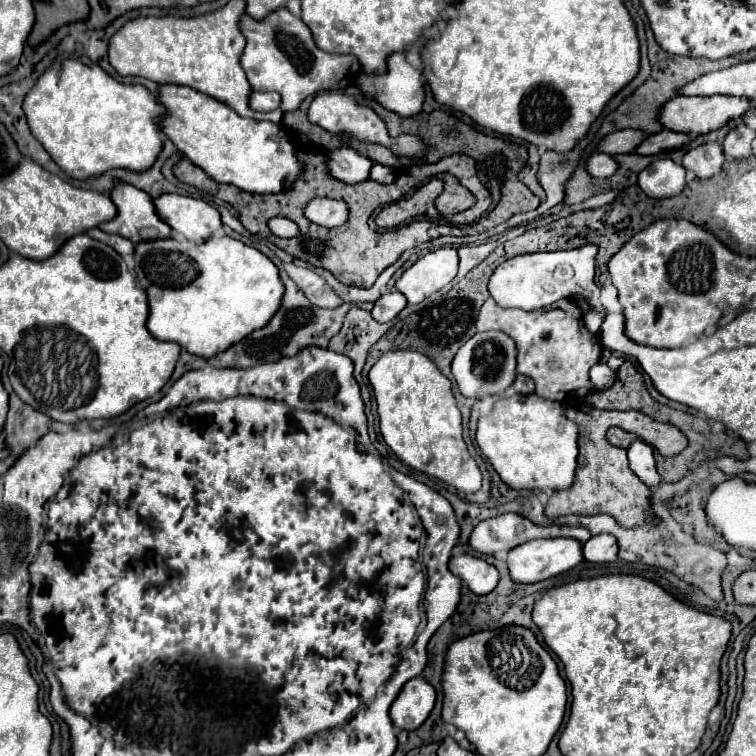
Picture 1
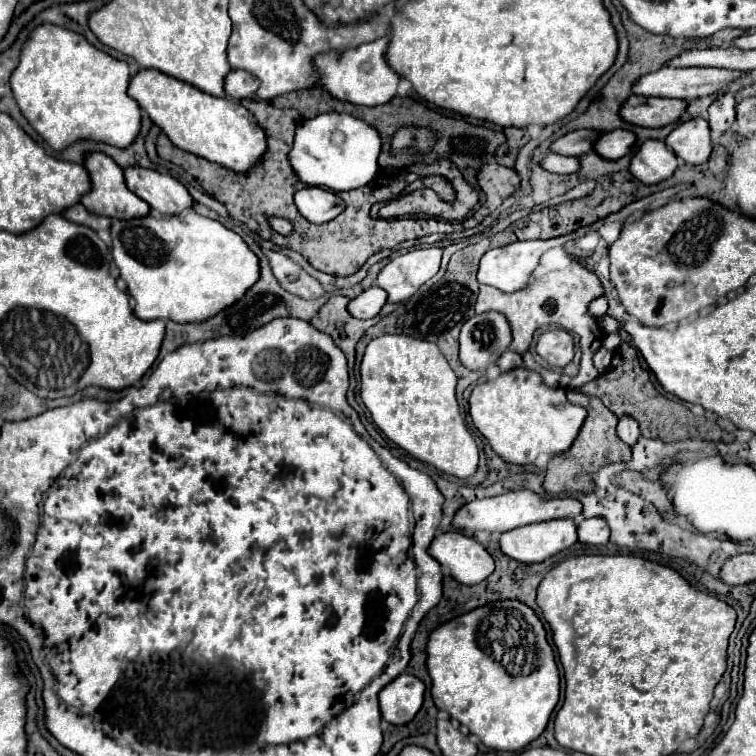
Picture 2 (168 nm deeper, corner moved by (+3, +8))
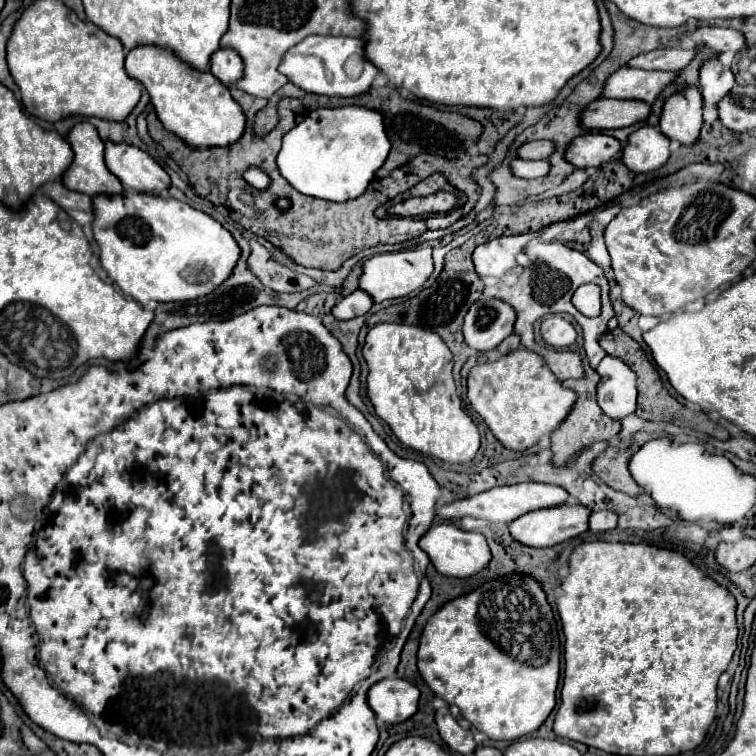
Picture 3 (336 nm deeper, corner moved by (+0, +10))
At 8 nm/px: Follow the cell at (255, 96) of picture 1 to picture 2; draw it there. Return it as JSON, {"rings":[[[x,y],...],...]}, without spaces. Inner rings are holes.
{"rings":[[[230,69],[228,75],[224,77],[224,91],[228,99],[244,99],[254,95],[256,87],[258,87],[258,79],[252,77],[248,71],[238,71],[238,69]]]}

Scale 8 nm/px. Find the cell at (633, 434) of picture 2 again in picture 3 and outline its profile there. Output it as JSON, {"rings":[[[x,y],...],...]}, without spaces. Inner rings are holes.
{"rings":[[[605,355],[605,359],[597,367],[599,385],[597,385],[597,401],[611,419],[621,421],[627,415],[635,413],[635,373],[617,357]]]}

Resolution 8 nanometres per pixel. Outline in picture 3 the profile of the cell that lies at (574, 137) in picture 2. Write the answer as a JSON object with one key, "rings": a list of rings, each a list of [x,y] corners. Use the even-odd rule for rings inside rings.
{"rings":[[[529,141],[519,149],[521,159],[549,159],[555,153],[555,143],[553,141]]]}

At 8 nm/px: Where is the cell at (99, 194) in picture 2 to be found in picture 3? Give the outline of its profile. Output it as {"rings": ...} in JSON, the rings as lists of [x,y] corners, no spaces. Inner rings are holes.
{"rings":[[[87,121],[77,123],[71,131],[69,131],[69,145],[75,153],[73,165],[67,169],[65,177],[63,177],[63,185],[71,191],[79,191],[79,193],[87,193],[89,197],[95,195],[123,195],[125,189],[119,183],[119,179],[107,169],[105,165],[105,143],[101,141],[101,137],[97,135],[95,127]]]}

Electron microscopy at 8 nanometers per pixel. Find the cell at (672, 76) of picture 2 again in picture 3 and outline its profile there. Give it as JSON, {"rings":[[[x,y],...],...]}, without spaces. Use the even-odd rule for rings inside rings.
{"rings":[[[623,67],[607,79],[601,98],[641,99],[645,103],[655,103],[655,99],[665,91],[669,83],[675,81],[677,75],[679,73],[671,71],[645,71]]]}

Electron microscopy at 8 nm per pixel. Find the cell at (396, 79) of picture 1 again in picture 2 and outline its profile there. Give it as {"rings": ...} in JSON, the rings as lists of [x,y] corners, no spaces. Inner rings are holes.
{"rings":[[[384,37],[384,39],[376,39],[372,43],[362,43],[358,47],[346,49],[346,51],[328,51],[328,53],[316,55],[314,57],[316,73],[318,73],[316,85],[326,89],[332,97],[336,97],[340,101],[350,101],[350,103],[366,105],[366,107],[388,103],[388,99],[392,99],[392,95],[396,95],[396,85],[398,85],[400,77],[388,67],[388,63],[384,59],[386,45],[388,45],[388,39]]]}

